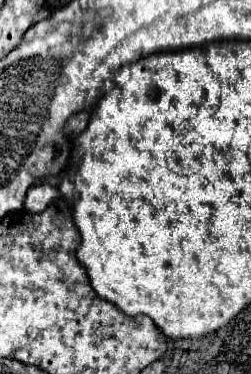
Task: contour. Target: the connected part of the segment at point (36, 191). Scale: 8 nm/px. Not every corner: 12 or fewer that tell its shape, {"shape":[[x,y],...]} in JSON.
{"shape":[[49,183],[27,191],[25,209],[41,213],[59,191]]}

